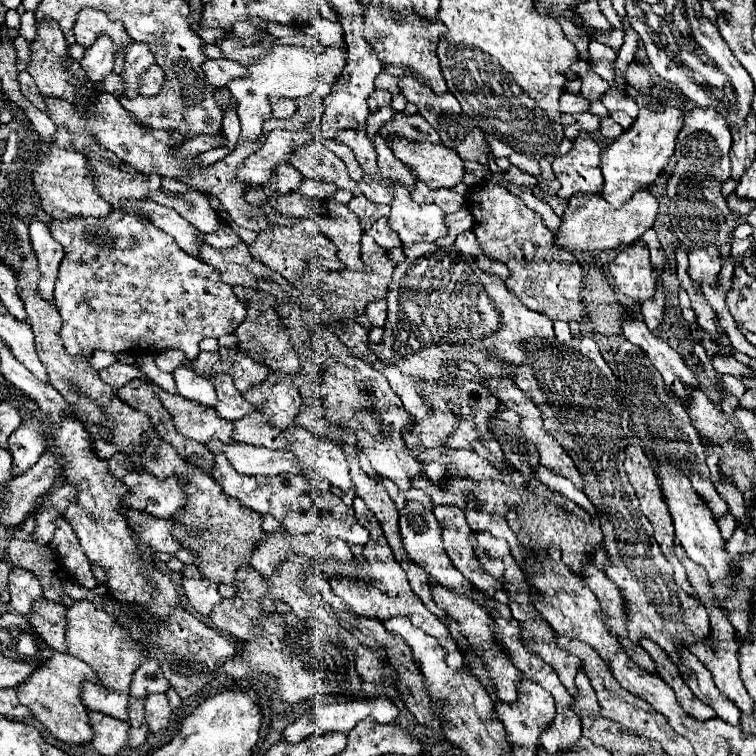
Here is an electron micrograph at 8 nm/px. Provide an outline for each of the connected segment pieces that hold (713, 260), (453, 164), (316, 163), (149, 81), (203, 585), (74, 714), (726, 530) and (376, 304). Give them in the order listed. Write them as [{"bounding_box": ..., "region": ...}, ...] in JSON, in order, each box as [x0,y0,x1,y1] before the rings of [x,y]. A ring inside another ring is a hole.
[{"bounding_box":[688,249,720,283],"region":[[[690,249],[688,251],[688,275],[698,283],[716,283],[720,273],[720,257],[718,249]]]},{"bounding_box":[386,135,466,189],"region":[[[396,135],[388,137],[386,145],[394,153],[394,157],[416,175],[418,181],[424,181],[432,189],[452,189],[466,173],[458,153],[450,151],[444,145],[408,141]]]},{"bounding_box":[288,143,322,179],"region":[[[304,143],[294,147],[288,163],[296,167],[304,177],[322,179],[322,145]]]},{"bounding_box":[138,65,164,97],"region":[[[150,65],[142,75],[140,75],[140,81],[138,81],[138,93],[144,95],[144,97],[152,97],[152,95],[158,95],[158,91],[162,89],[162,83],[164,83],[164,71],[160,69],[160,65]]]},{"bounding_box":[182,579,222,617],"region":[[[182,579],[184,595],[188,597],[188,603],[202,615],[208,617],[212,607],[220,603],[222,595],[218,593],[218,583],[210,579]]]},{"bounding_box":[17,653,98,745],"region":[[[54,653],[50,661],[34,671],[34,679],[26,679],[17,687],[18,699],[32,711],[32,715],[54,739],[68,745],[88,743],[92,739],[92,727],[88,723],[88,709],[80,701],[80,689],[84,681],[98,681],[90,665],[84,665],[80,659],[74,659],[66,653]]]},{"bounding_box":[716,515,736,539],"region":[[[724,515],[724,517],[718,517],[716,519],[716,525],[720,527],[722,537],[724,539],[730,539],[732,533],[734,533],[734,529],[736,529],[736,519],[726,519],[726,515]]]},{"bounding_box":[366,299,386,327],"region":[[[376,299],[372,303],[368,303],[366,307],[366,313],[372,321],[374,327],[384,327],[384,321],[386,321],[386,299]]]}]

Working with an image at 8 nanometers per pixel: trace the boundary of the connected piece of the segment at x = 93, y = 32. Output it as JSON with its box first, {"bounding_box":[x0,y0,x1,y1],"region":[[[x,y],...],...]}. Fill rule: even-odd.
{"bounding_box":[74,9,132,49],"region":[[[82,9],[78,13],[76,25],[74,25],[76,41],[84,49],[88,49],[98,39],[100,33],[108,35],[118,49],[122,49],[122,47],[132,43],[132,37],[126,33],[122,21],[112,21],[102,11],[96,11],[96,9]]]}

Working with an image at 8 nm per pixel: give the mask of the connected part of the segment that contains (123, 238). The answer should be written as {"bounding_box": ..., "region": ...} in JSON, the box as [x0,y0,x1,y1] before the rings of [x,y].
{"bounding_box":[50,211,246,359],"region":[[[110,211],[106,217],[74,217],[74,219],[64,219],[64,221],[52,221],[50,223],[50,231],[54,235],[54,239],[58,239],[64,247],[64,259],[60,263],[58,269],[58,281],[56,281],[56,289],[54,289],[54,299],[56,299],[56,307],[60,309],[62,321],[66,327],[66,331],[60,329],[62,335],[62,343],[66,347],[66,351],[76,357],[76,359],[90,359],[94,351],[102,349],[102,351],[110,351],[110,353],[118,353],[118,351],[130,351],[134,345],[138,349],[144,351],[164,351],[164,349],[186,349],[190,351],[192,343],[182,343],[176,337],[176,327],[238,327],[244,319],[246,319],[246,307],[238,301],[238,297],[234,295],[232,287],[222,283],[218,269],[214,269],[212,265],[206,265],[204,261],[188,255],[186,251],[182,251],[174,239],[170,239],[170,235],[166,235],[164,231],[158,231],[158,227],[154,227],[150,221],[140,219],[138,215],[132,213],[124,213],[124,211]]]}

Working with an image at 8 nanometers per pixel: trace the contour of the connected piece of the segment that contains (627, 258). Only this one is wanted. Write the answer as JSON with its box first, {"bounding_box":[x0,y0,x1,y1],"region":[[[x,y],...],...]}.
{"bounding_box":[610,241,656,301],"region":[[[636,241],[624,247],[616,259],[610,263],[610,273],[616,287],[634,301],[646,301],[654,297],[656,275],[650,263],[649,250]]]}

